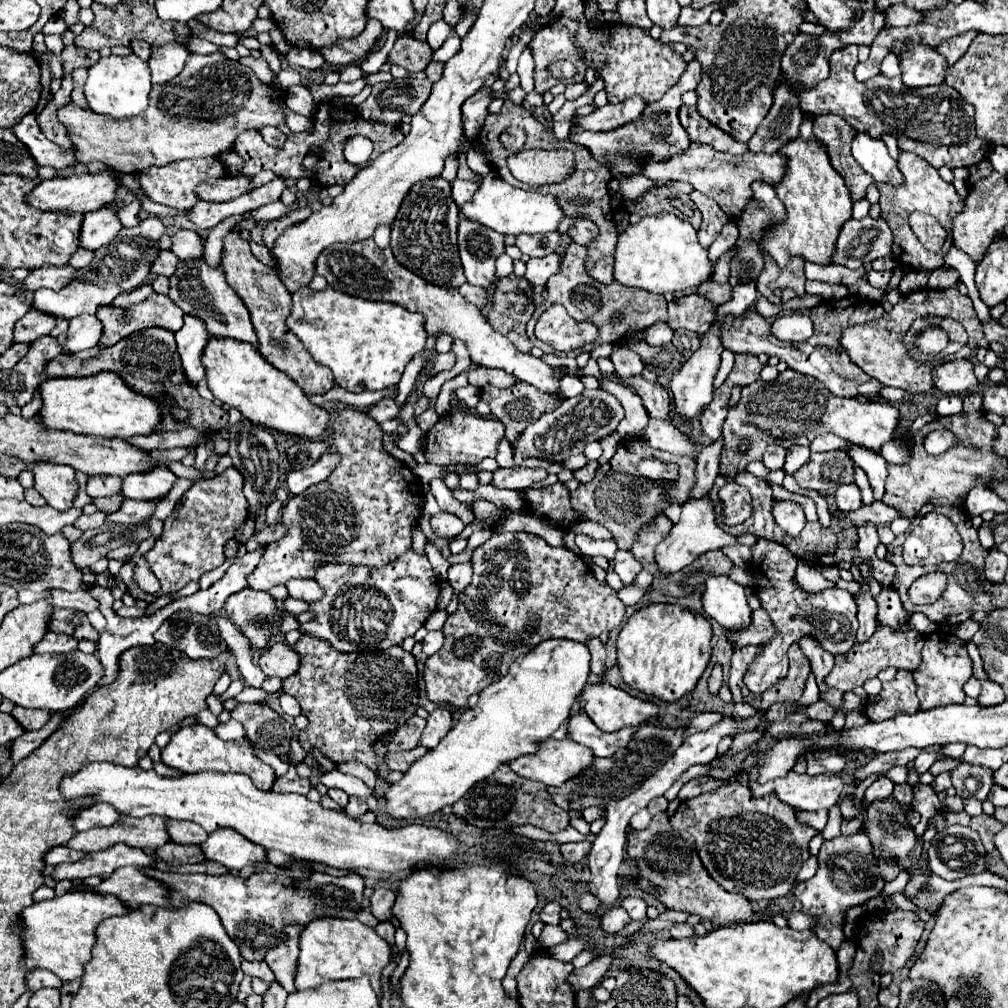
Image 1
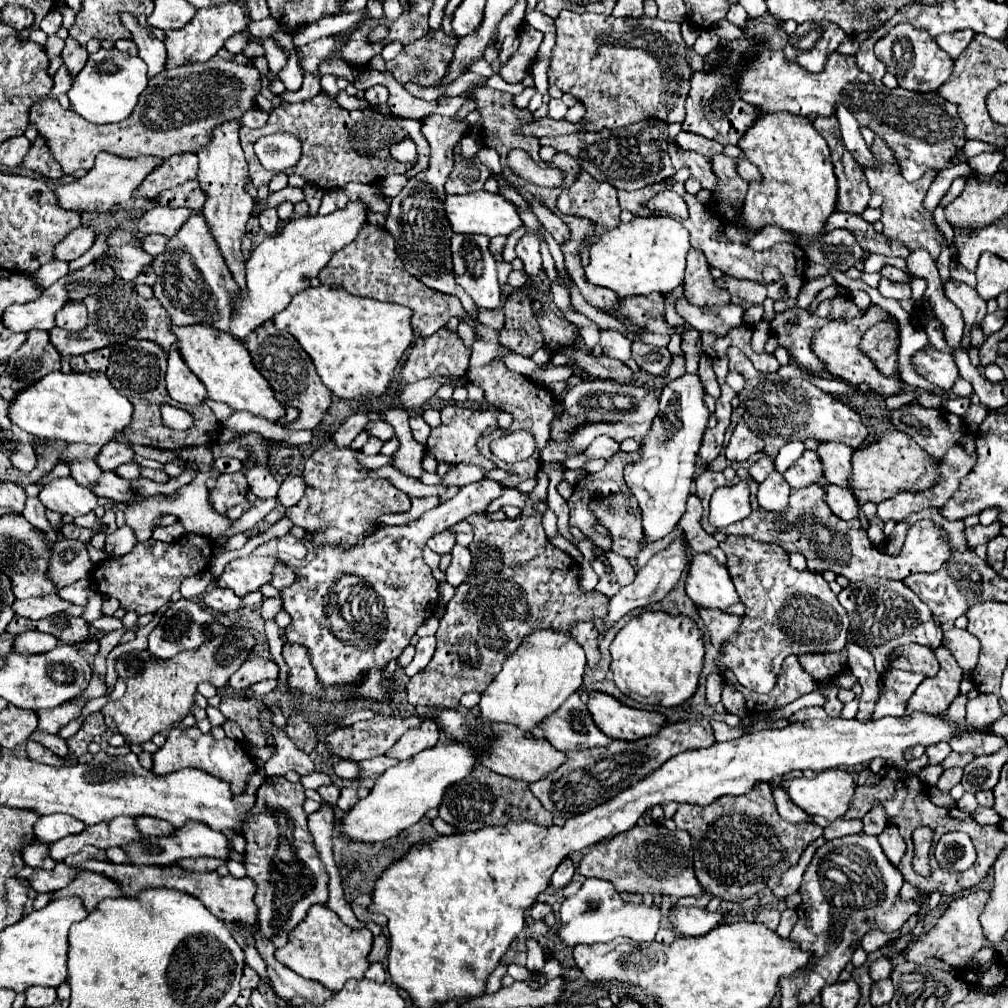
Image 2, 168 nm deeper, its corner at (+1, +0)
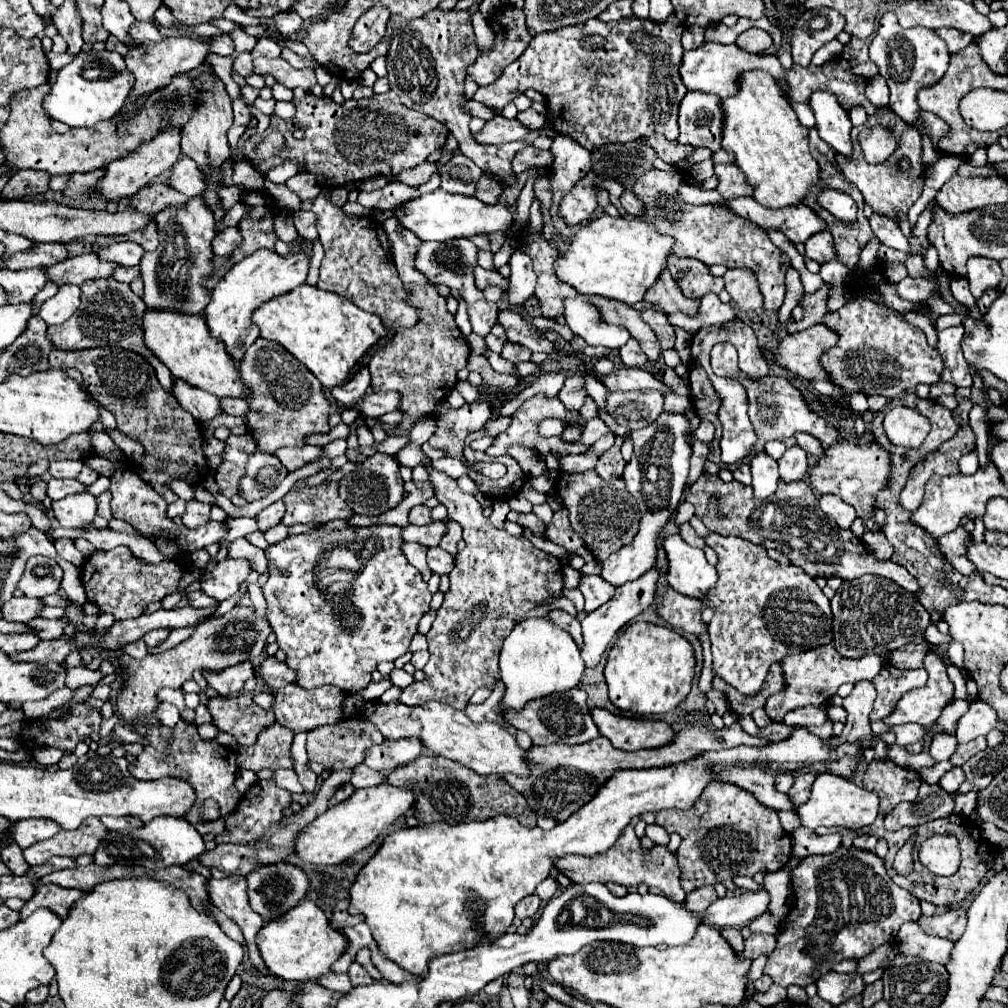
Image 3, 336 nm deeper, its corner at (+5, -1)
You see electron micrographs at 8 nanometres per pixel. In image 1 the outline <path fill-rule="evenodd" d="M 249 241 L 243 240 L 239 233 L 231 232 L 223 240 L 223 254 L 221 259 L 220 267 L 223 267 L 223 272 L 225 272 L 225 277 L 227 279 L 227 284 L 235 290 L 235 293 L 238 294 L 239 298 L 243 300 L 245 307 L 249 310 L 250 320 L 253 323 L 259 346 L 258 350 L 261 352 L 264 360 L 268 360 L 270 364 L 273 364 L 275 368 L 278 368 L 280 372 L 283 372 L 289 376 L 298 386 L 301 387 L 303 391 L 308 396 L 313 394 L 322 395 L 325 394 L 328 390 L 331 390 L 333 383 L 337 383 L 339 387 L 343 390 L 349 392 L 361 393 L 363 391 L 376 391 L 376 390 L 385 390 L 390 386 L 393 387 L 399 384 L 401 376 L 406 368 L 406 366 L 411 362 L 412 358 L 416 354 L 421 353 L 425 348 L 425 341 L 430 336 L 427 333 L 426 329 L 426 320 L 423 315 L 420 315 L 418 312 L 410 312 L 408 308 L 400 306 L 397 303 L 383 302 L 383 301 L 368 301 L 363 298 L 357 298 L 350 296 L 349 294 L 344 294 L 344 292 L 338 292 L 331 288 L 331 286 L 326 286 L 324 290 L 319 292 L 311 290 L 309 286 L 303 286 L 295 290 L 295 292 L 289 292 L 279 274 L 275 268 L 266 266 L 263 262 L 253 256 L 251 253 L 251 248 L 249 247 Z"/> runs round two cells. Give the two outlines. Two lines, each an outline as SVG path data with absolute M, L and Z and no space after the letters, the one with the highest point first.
M231 232L225 236L220 267L223 267L227 284L235 290L249 310L250 320L259 342L259 352L264 360L268 360L280 372L287 374L297 383L307 397L313 394L325 394L331 390L334 383L332 370L328 366L319 364L304 348L301 340L287 327L286 320L291 314L292 293L283 284L275 268L266 266L253 256L249 245L249 241L243 240L239 233Z
M303 286L292 292L291 314L286 324L289 330L301 340L304 348L319 364L332 370L334 382L343 390L361 393L363 391L385 390L399 384L406 366L416 354L425 348L425 341L430 336L426 329L426 320L418 312L410 312L408 308L397 303L368 301L338 292L326 286L319 292Z

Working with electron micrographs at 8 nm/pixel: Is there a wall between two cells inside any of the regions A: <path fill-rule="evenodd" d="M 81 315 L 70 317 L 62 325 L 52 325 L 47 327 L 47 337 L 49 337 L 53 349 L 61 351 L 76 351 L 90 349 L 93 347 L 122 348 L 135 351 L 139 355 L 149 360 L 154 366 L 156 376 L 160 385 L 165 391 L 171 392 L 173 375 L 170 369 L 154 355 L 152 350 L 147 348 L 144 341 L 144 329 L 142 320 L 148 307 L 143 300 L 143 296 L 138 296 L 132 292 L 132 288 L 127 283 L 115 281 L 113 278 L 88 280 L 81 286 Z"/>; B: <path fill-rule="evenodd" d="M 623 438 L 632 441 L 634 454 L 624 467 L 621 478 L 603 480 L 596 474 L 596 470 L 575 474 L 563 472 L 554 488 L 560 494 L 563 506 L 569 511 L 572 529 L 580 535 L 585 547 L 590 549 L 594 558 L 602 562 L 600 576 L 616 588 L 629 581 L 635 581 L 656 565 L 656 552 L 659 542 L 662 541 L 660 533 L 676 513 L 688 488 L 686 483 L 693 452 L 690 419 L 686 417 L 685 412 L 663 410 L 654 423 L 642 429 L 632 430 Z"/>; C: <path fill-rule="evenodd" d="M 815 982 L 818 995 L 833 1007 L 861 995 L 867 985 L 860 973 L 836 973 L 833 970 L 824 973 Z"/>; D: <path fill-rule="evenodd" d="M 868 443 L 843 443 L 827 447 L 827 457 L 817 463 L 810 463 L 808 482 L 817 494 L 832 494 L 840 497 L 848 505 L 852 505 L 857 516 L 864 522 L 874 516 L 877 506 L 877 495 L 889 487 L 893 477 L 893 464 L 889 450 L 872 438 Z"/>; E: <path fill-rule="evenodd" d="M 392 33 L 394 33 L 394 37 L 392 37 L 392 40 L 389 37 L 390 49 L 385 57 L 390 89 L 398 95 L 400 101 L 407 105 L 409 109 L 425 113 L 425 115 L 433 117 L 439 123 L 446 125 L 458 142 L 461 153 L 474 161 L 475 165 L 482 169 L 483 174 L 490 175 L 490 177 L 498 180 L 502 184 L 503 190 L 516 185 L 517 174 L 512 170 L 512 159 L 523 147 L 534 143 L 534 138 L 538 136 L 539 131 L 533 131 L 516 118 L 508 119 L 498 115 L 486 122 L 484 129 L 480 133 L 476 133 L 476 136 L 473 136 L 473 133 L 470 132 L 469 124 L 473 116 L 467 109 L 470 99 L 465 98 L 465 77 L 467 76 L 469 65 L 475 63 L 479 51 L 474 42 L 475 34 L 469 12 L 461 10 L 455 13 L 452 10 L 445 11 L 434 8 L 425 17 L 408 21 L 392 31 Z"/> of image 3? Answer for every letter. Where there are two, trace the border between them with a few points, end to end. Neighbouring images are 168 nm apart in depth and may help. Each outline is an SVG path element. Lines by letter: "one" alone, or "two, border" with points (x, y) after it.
A: one
B: two, border (622, 477), (626, 491), (637, 504), (638, 530), (629, 542), (612, 552), (602, 562)
C: one
D: one
E: two, border (534, 133), (526, 139), (497, 144), (483, 143), (474, 137)

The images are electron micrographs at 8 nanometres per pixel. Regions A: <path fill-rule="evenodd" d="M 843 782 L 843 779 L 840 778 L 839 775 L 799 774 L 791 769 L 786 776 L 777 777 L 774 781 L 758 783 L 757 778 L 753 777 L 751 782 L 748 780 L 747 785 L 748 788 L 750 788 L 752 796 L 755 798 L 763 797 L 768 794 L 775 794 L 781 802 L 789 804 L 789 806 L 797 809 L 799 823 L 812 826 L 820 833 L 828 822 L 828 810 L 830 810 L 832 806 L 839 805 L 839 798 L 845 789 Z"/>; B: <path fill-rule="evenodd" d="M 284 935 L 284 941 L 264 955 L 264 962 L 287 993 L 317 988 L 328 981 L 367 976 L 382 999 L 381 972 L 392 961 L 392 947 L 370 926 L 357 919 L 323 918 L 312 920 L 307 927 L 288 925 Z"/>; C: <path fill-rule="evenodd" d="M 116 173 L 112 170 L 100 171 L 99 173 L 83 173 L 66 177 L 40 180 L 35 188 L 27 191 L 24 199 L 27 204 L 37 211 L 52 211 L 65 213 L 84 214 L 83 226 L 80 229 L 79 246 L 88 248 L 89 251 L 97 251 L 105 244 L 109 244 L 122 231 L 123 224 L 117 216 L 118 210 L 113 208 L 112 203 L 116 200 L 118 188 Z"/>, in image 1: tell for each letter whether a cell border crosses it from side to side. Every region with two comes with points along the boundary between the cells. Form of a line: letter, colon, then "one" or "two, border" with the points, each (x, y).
A: two, border (827, 810), (822, 808), (798, 811)
B: two, border (304, 927), (298, 935), (297, 942), (299, 950), (297, 968), (293, 980), (296, 990)
C: two, border (111, 205), (106, 204), (84, 214)

